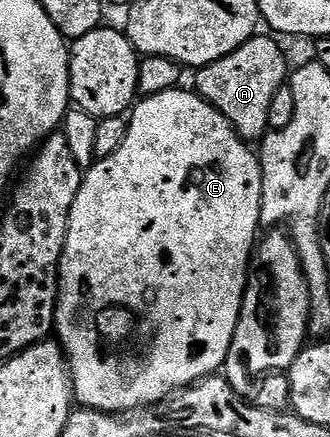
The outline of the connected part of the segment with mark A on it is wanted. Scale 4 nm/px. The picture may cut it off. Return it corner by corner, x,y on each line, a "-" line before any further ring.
271,35
250,37
244,45
237,47
229,55
217,59
212,65
204,65
195,77
194,92
204,97
210,105
217,107
229,123
238,131
240,137
248,143
262,142
269,130
269,107
273,104
273,95
284,88
289,77
287,57

